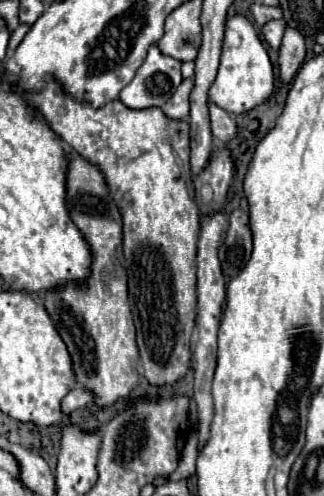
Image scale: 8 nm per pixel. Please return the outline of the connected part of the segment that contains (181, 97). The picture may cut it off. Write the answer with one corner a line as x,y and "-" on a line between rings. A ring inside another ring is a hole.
187,78
187,80
181,82
181,86
173,94
173,98
167,100
167,104
163,106
163,112
169,118
175,118
175,120
187,120
189,118
189,94
191,94
191,88
193,88
193,80

